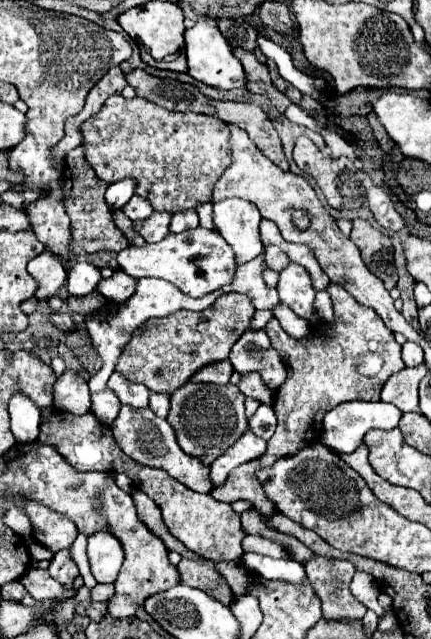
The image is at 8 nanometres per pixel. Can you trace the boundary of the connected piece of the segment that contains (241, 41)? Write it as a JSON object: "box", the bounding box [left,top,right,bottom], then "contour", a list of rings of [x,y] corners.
{"box":[217,19,257,51],"contour":[[[217,19],[217,27],[231,47],[241,47],[247,51],[257,47],[257,31],[251,25],[239,23],[235,19]]]}

